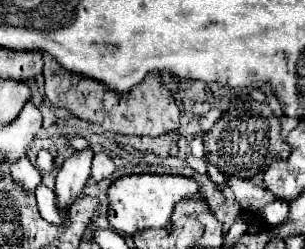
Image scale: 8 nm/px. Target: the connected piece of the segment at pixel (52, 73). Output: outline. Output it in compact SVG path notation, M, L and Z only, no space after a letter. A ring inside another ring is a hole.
M42 51L42 57L44 57L44 79L46 79L44 93L54 107L62 107L78 119L92 121L107 131L124 133L124 135L158 137L178 129L178 105L170 95L170 91L158 81L160 79L158 73L150 73L140 85L136 85L128 93L114 93L94 79L80 77L72 71L62 69L62 65L56 63L50 53ZM108 93L112 95L108 97Z

